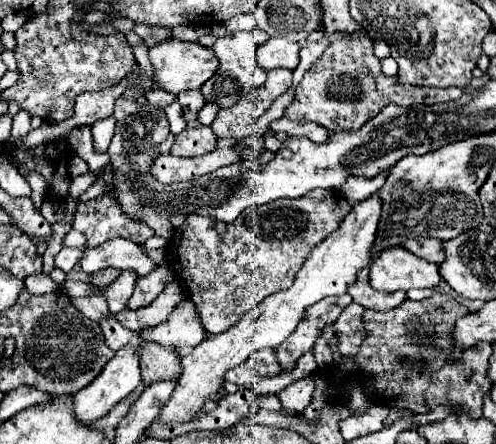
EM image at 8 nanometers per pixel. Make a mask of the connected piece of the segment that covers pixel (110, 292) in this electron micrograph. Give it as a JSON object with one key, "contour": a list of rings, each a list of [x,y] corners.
{"contour":[[[123,271],[123,275],[117,279],[117,283],[105,287],[105,299],[113,313],[121,313],[127,309],[127,301],[133,293],[135,279],[137,279],[137,275],[133,271]]]}

